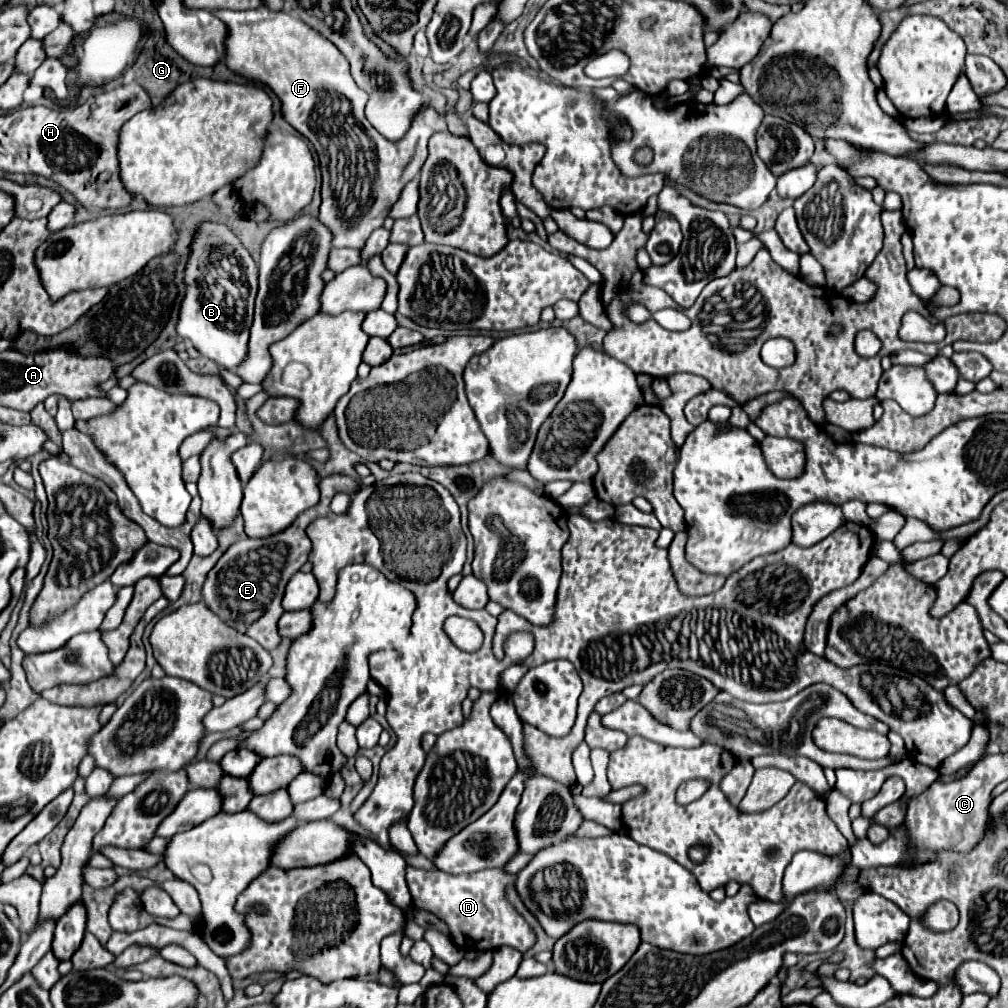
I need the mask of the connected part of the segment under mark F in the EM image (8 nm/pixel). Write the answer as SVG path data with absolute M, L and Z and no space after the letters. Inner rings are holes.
M265 7L255 11L213 11L213 15L227 27L223 57L227 67L233 73L269 85L283 101L285 119L315 145L323 173L321 195L325 195L319 219L333 231L333 247L363 249L369 235L387 219L405 183L419 175L427 157L429 137L437 131L447 131L447 121L435 109L427 109L427 113L415 119L411 133L403 141L391 143L363 115L367 93L351 81L347 59L315 29L291 13L269 11ZM409 163L411 175L405 177Z

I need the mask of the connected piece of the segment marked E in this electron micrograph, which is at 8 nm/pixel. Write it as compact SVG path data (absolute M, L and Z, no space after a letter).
M333 473L321 479L319 489L321 501L301 513L285 531L265 539L243 539L231 545L231 549L227 549L227 553L219 559L219 565L215 565L215 571L209 573L203 585L203 601L207 603L207 607L211 607L211 611L215 611L233 629L253 637L267 651L273 651L281 643L277 621L285 613L285 609L281 607L285 587L289 579L309 561L311 539L305 533L307 525L317 517L329 513L329 503L335 493L353 495L361 489L361 485L349 475Z

